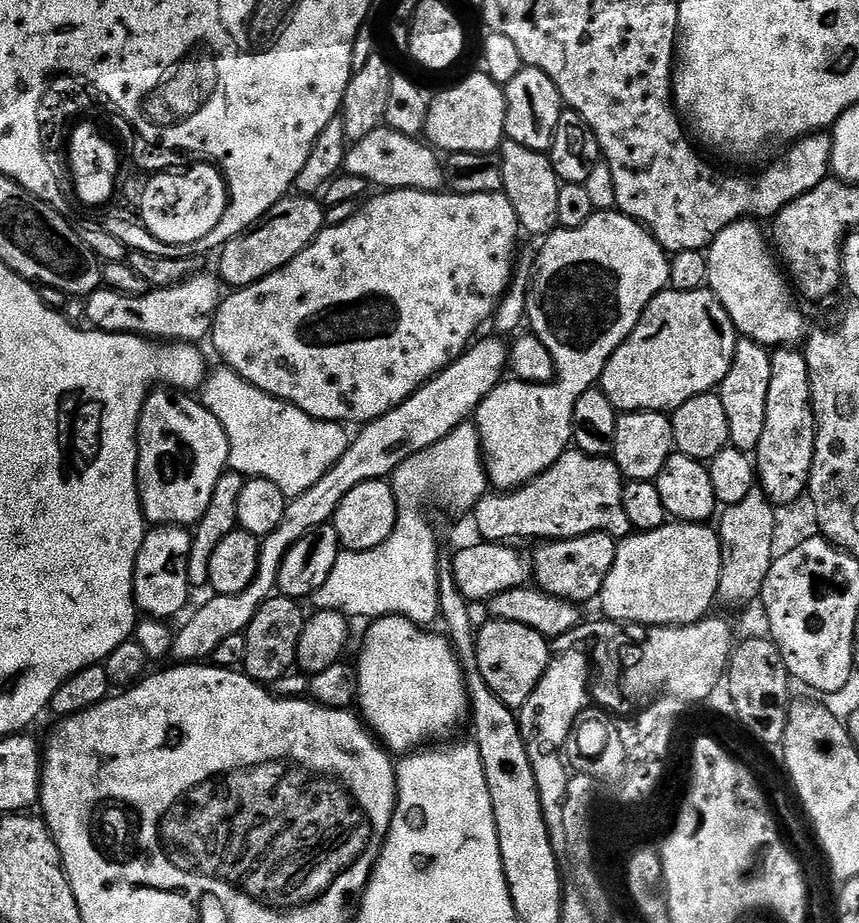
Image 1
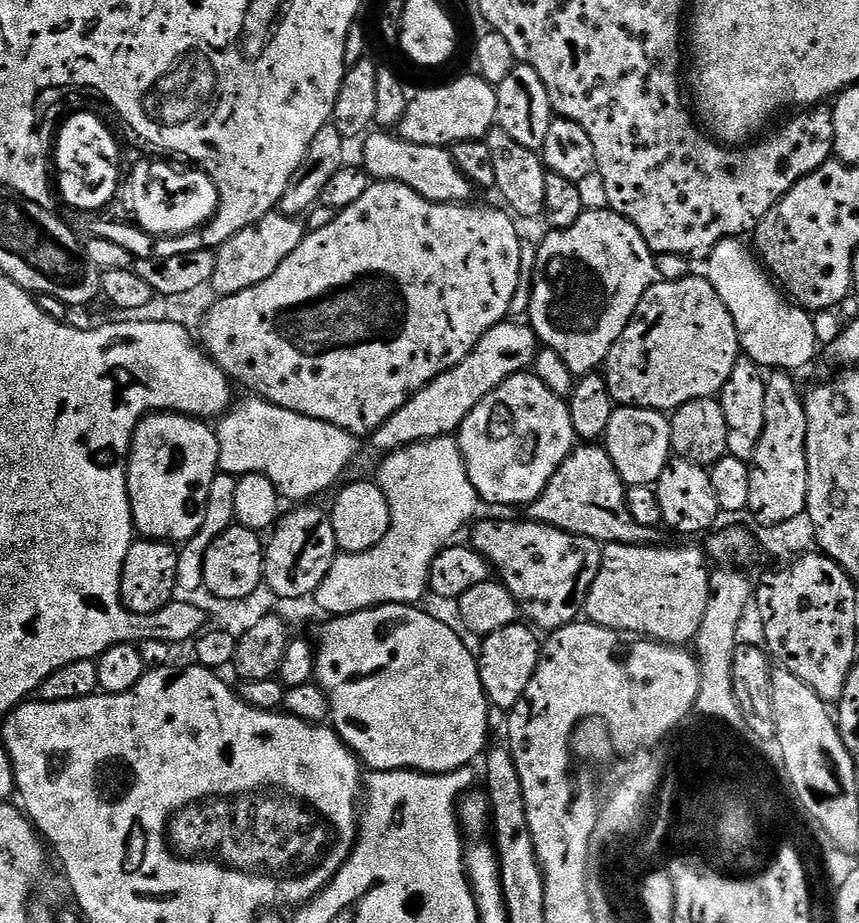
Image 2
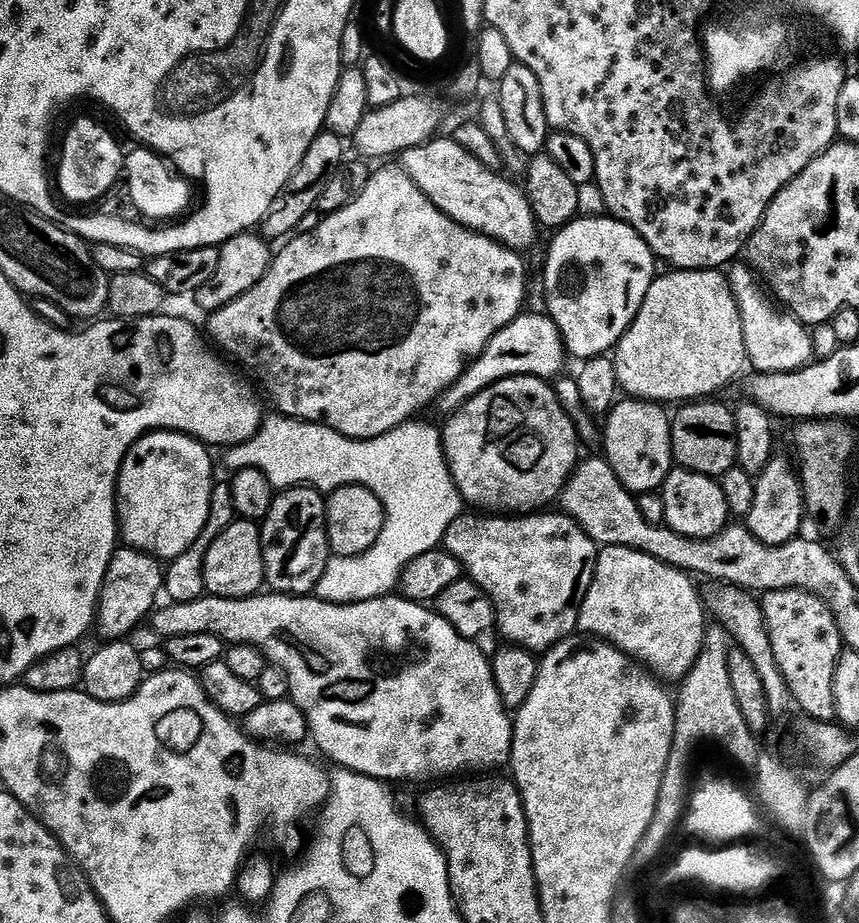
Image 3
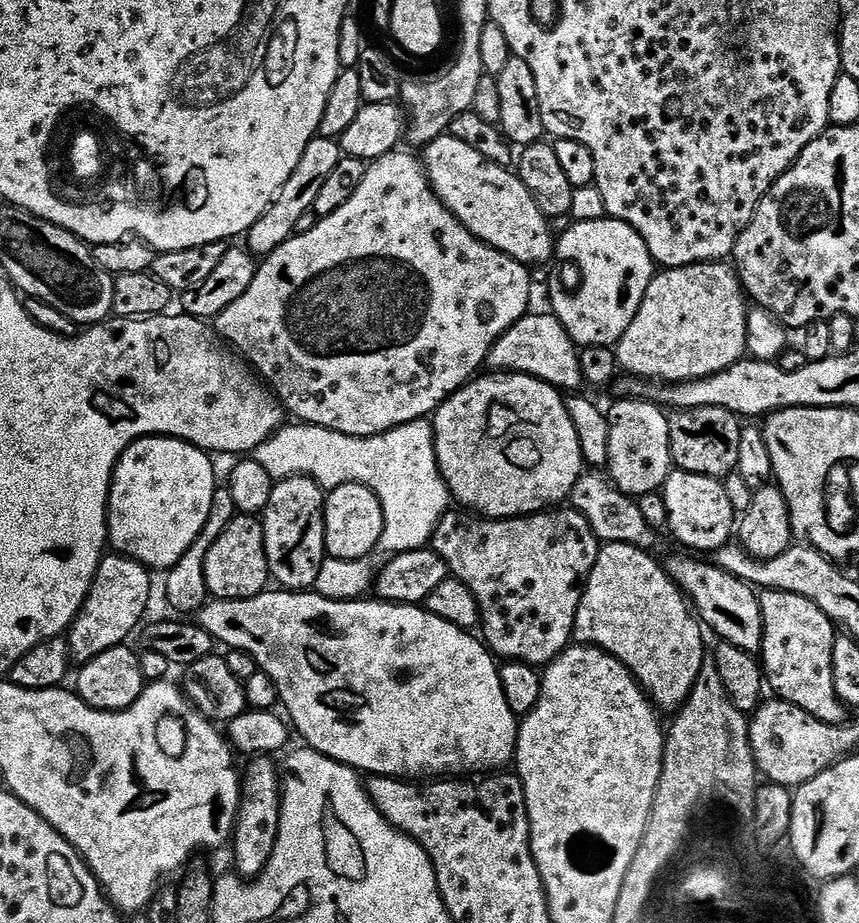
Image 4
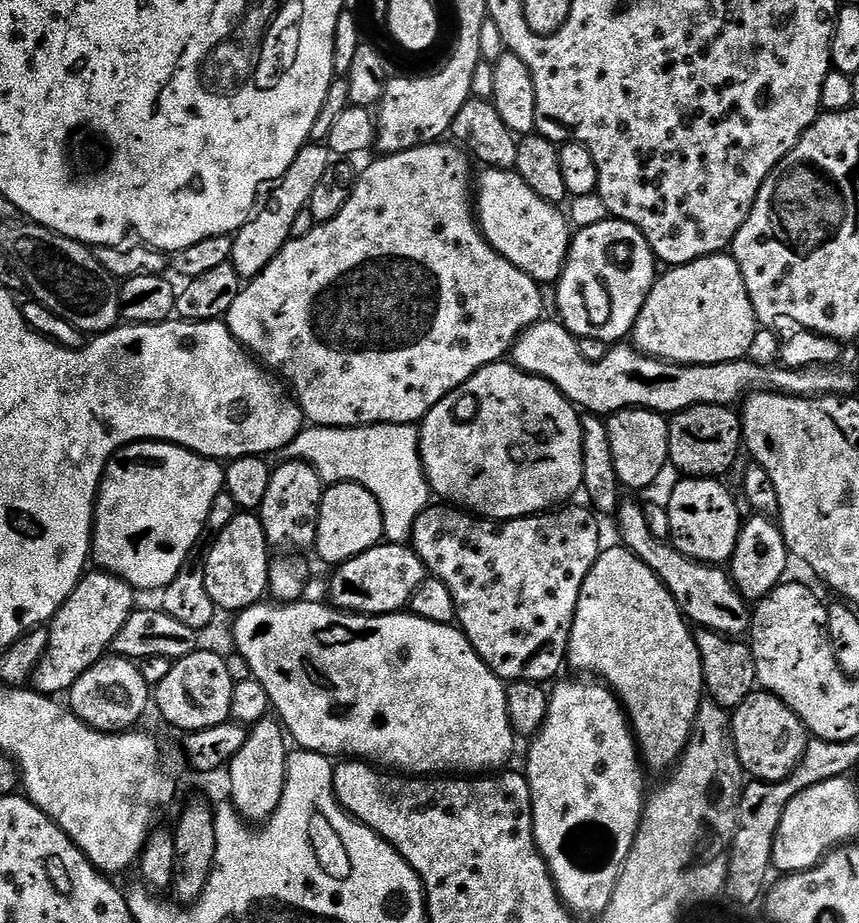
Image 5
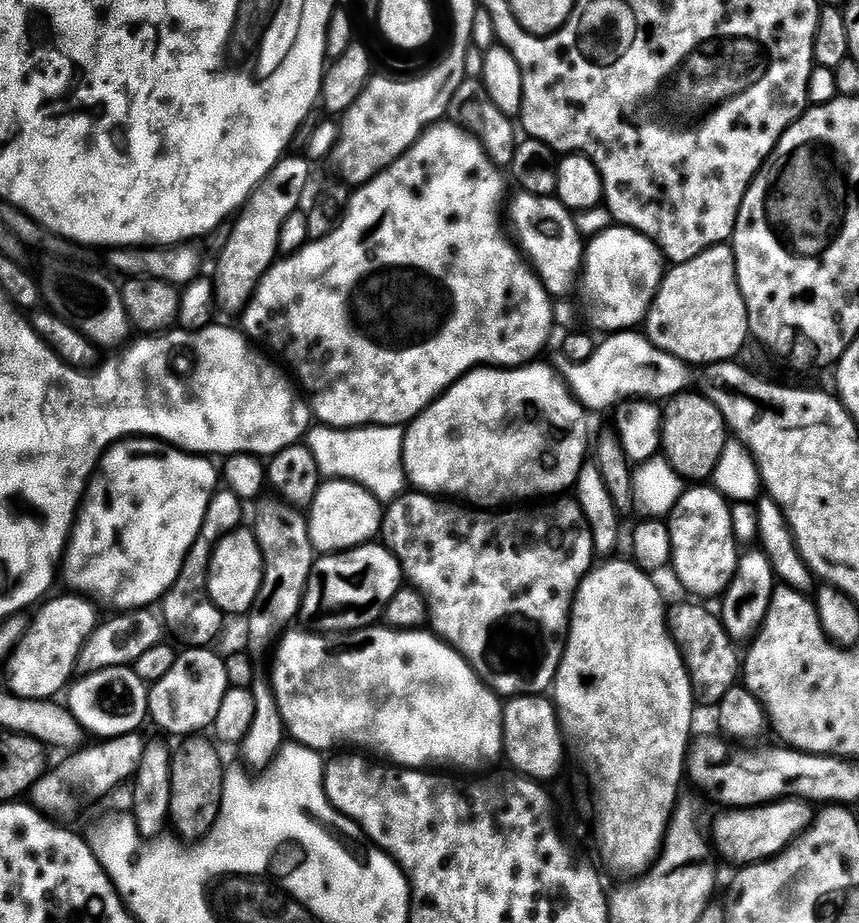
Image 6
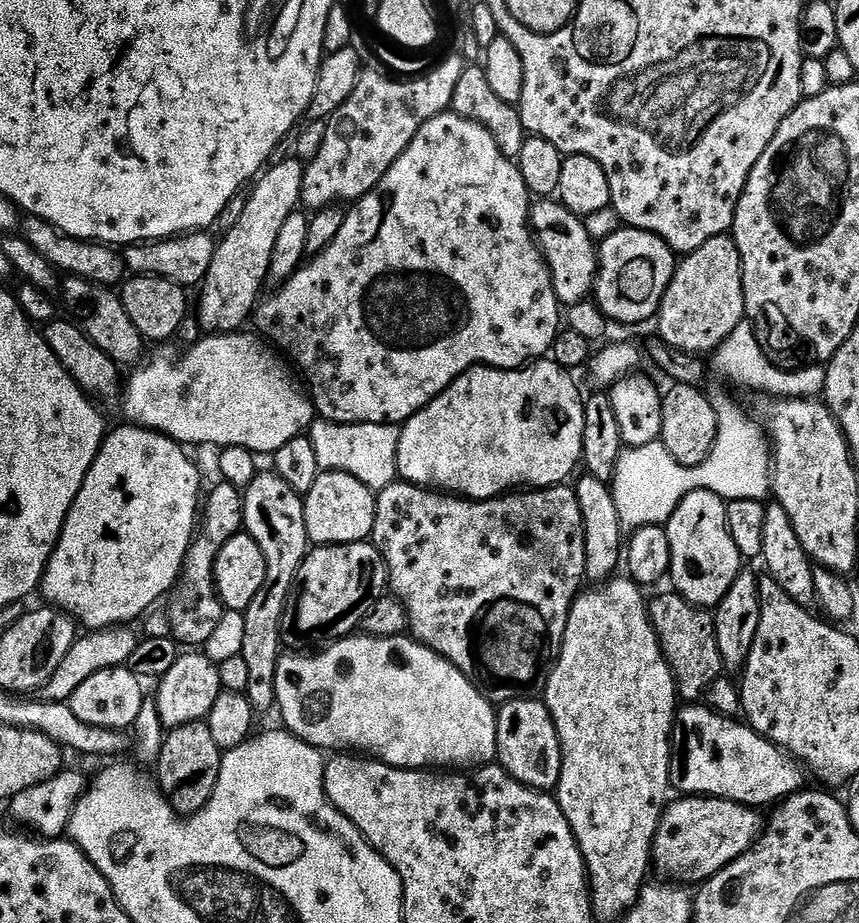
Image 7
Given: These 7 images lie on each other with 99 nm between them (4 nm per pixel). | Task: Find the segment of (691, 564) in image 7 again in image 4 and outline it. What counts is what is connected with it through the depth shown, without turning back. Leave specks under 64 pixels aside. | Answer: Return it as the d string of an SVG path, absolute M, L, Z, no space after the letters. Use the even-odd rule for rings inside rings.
M673 470L666 478L662 495L668 511L667 531L672 532L678 543L688 547L685 549L696 554L714 554L733 539L738 513L717 477Z

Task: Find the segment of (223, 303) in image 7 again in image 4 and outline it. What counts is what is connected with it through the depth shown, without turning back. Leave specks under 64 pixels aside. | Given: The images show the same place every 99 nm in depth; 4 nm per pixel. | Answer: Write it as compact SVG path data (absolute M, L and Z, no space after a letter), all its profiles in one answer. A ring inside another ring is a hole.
M317 135L316 139L309 142L306 150L302 150L302 162L298 162L294 174L290 174L286 186L282 186L282 190L262 214L262 218L258 218L254 226L248 229L246 248L252 256L256 258L269 256L274 250L278 250L278 246L282 246L291 236L296 235L296 227L302 214L312 211L314 198L318 198L326 178L330 178L330 173L333 172L334 166L338 166L341 158L339 139L331 140Z

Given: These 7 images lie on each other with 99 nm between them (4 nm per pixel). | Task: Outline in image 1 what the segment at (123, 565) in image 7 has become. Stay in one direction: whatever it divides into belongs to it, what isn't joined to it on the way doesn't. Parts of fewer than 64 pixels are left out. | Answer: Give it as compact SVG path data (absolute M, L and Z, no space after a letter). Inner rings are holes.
M152 390L136 425L136 483L149 525L194 526L206 514L214 486L228 468L228 439L222 422L199 399L187 404L172 390Z

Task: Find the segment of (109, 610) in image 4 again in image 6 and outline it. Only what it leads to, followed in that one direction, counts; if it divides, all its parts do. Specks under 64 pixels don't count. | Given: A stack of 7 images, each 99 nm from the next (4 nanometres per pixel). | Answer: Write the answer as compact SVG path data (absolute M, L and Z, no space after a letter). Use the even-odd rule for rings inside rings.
M84 594L67 595L53 595L39 609L41 612L31 617L28 632L7 661L7 687L20 699L51 701L60 691L61 695L77 675L82 648L98 625L97 605Z

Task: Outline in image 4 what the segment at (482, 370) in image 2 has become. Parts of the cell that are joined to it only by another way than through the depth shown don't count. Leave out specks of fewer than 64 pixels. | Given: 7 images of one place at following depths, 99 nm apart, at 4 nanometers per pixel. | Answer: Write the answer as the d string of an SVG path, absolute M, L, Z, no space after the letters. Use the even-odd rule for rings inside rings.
M523 316L490 350L486 361L489 369L497 372L524 372L527 376L537 376L554 388L576 390L585 383L580 369L580 353L572 343L568 332L560 321L549 317Z

